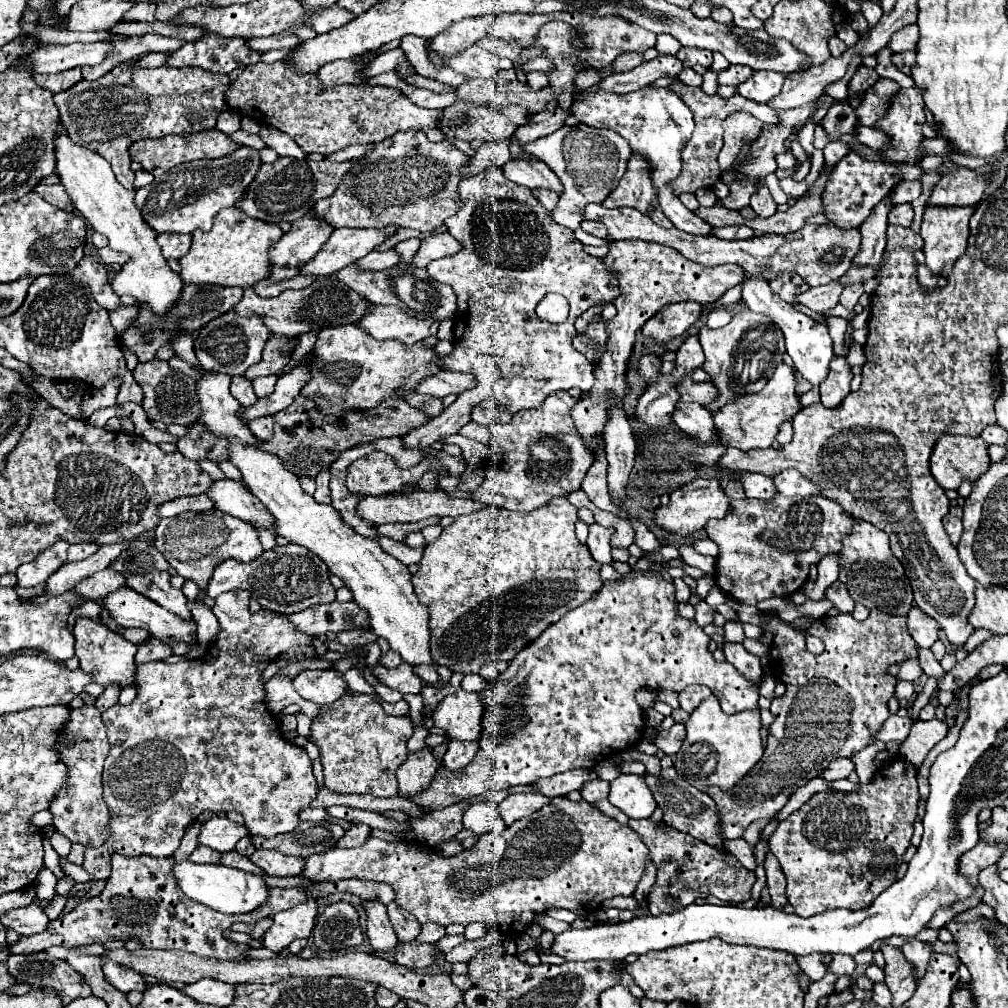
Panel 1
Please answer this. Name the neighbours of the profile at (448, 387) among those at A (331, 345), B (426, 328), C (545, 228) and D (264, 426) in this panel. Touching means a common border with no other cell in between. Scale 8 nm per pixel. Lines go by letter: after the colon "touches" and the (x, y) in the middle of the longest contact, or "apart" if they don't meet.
A: touches (427, 377)
B: apart
C: touches (465, 372)
D: apart

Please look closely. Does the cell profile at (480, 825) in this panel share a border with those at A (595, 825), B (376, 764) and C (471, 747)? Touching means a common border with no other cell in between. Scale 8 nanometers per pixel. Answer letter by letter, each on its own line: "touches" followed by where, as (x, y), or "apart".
A: touches (492, 833)
B: apart
C: apart

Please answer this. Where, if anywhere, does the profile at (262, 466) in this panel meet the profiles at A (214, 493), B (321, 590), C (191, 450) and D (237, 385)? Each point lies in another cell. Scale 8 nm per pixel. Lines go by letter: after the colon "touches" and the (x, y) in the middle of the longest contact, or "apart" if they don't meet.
A: touches (262, 504)
B: touches (314, 553)
C: touches (216, 435)
D: touches (232, 394)

